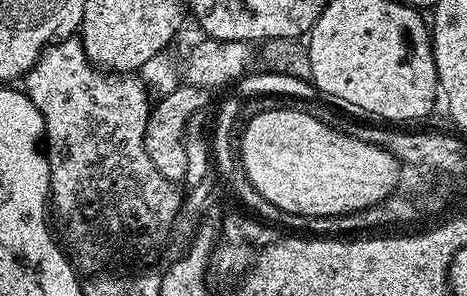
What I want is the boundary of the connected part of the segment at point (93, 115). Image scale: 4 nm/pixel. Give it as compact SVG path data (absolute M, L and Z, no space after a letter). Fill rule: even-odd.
M78 37L59 39L57 43L51 43L43 51L42 56L36 61L36 65L24 77L24 90L27 97L40 109L44 117L44 150L46 160L50 166L50 197L49 206L52 208L52 215L60 222L66 223L66 239L70 242L69 250L75 256L79 255L84 262L90 263L93 259L101 257L105 251L110 251L113 247L123 247L126 251L150 251L153 247L158 247L170 233L175 230L175 220L178 218L179 211L184 202L184 191L177 182L165 179L160 170L152 163L148 152L144 147L145 126L152 108L152 95L141 78L134 73L107 73L103 68L94 66L90 58L86 56L86 51L82 48L82 40Z

